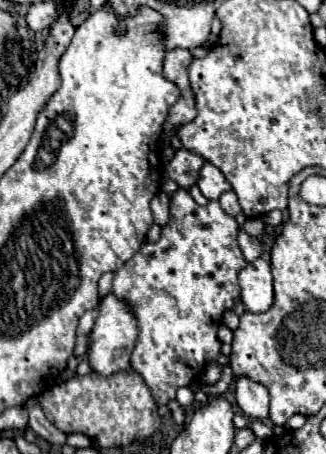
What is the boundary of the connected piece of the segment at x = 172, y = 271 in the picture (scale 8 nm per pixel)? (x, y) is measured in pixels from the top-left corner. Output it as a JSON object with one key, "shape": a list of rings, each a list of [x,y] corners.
{"shape":[[[180,188],[180,190],[176,190],[176,192],[170,196],[170,220],[168,220],[166,226],[162,226],[162,236],[160,236],[160,240],[158,240],[158,242],[146,242],[146,244],[136,252],[136,256],[132,256],[132,260],[128,260],[128,264],[124,264],[122,268],[118,268],[118,270],[114,272],[112,294],[114,294],[116,298],[120,298],[120,300],[130,308],[130,312],[132,312],[132,314],[136,316],[136,320],[138,320],[138,330],[140,330],[140,332],[138,332],[136,346],[134,346],[132,356],[130,356],[130,370],[136,372],[136,374],[140,374],[140,376],[144,378],[144,382],[146,382],[146,386],[150,388],[152,398],[154,398],[156,404],[166,404],[168,400],[172,400],[172,398],[176,396],[176,390],[178,390],[180,386],[190,386],[190,384],[192,384],[192,378],[198,378],[198,374],[200,374],[206,366],[214,364],[214,362],[222,356],[222,352],[220,352],[222,342],[218,340],[220,318],[222,318],[222,312],[228,310],[228,308],[232,308],[232,306],[234,306],[234,300],[240,296],[240,288],[238,288],[238,270],[242,270],[242,268],[246,266],[246,260],[244,260],[244,256],[242,256],[242,252],[240,252],[240,248],[238,248],[238,240],[236,240],[236,238],[238,238],[238,232],[240,232],[240,224],[238,224],[232,216],[228,216],[228,214],[222,210],[222,206],[220,206],[218,200],[212,200],[212,202],[208,202],[206,206],[200,206],[200,204],[194,202],[194,198],[190,196],[190,192],[188,192],[186,188]]]}

